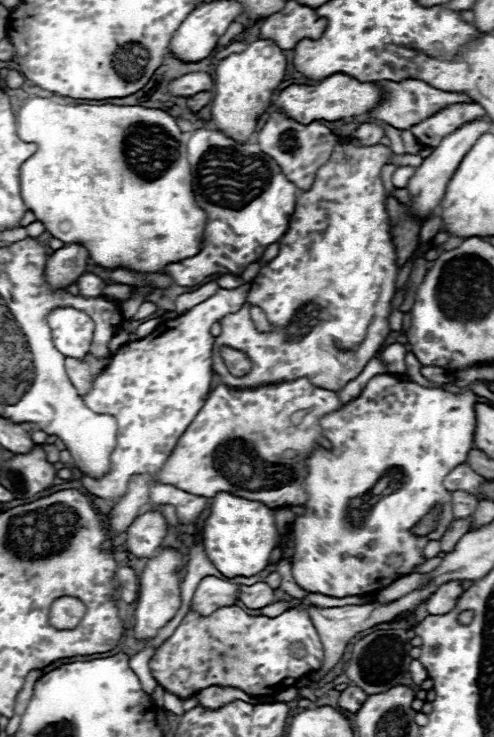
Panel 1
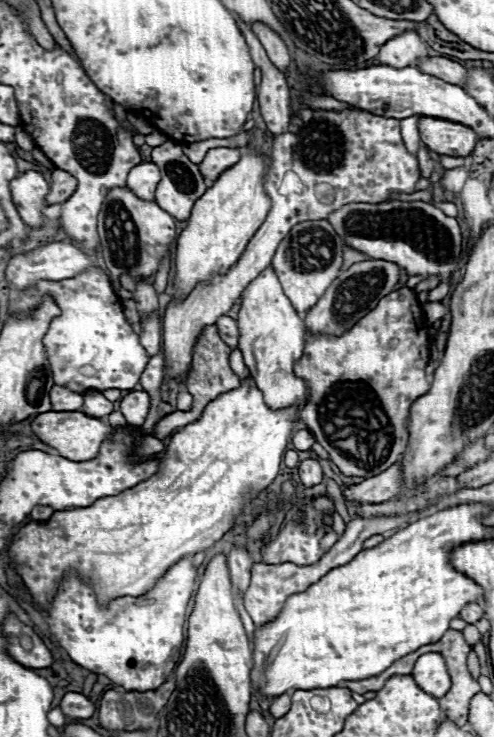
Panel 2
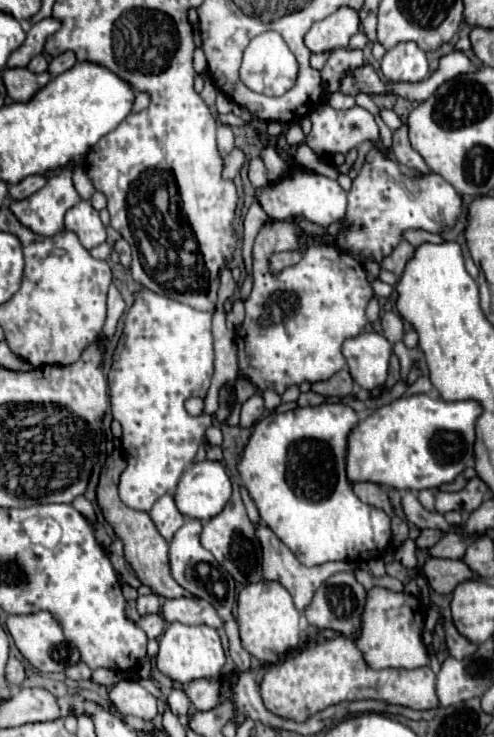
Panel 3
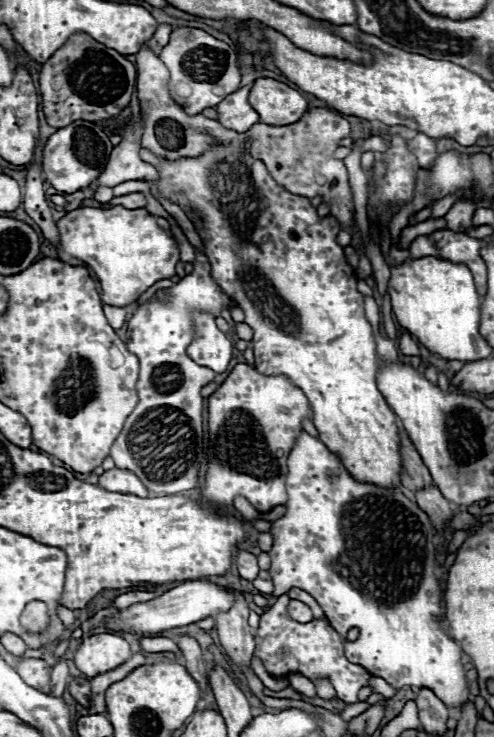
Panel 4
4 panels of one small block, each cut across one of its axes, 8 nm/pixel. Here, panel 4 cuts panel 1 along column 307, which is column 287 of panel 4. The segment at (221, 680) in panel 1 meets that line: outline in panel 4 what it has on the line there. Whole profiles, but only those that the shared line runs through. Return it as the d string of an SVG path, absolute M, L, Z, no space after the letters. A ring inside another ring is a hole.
M282 594L278 596L276 604L272 604L262 616L260 616L260 628L254 632L256 640L256 650L254 656L262 662L262 666L268 670L272 676L284 676L284 674L302 674L312 682L318 682L320 678L326 678L340 700L346 704L360 702L358 700L358 690L368 686L372 680L372 674L362 668L354 666L352 662L346 660L344 656L344 640L338 636L338 632L328 624L326 618L312 620L308 624L294 622L288 616L288 596Z

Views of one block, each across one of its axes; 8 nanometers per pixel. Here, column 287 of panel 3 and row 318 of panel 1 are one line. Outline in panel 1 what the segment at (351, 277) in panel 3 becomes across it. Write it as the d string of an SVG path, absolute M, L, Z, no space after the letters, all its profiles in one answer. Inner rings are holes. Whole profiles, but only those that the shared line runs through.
M340 138L328 158L328 164L318 168L312 188L298 194L290 228L278 242L278 256L262 266L250 286L244 306L220 320L222 334L216 336L214 348L228 346L240 350L252 364L246 376L232 376L216 350L216 354L212 354L214 372L220 374L224 384L234 388L254 388L308 376L308 380L318 388L342 390L346 382L356 378L380 352L390 336L388 316L392 312L392 298L396 294L396 278L400 270L396 264L396 246L390 234L390 218L386 214L386 188L380 178L380 170L390 156L392 150L384 144L356 146L350 144L350 140ZM250 306L262 308L276 330L266 334L258 332L250 320Z

